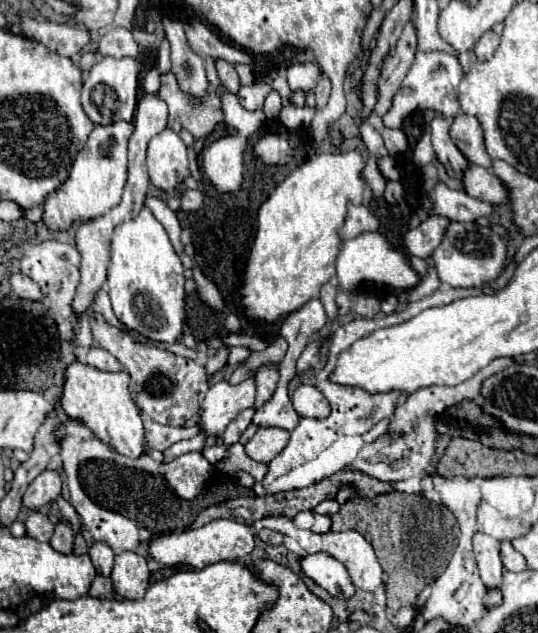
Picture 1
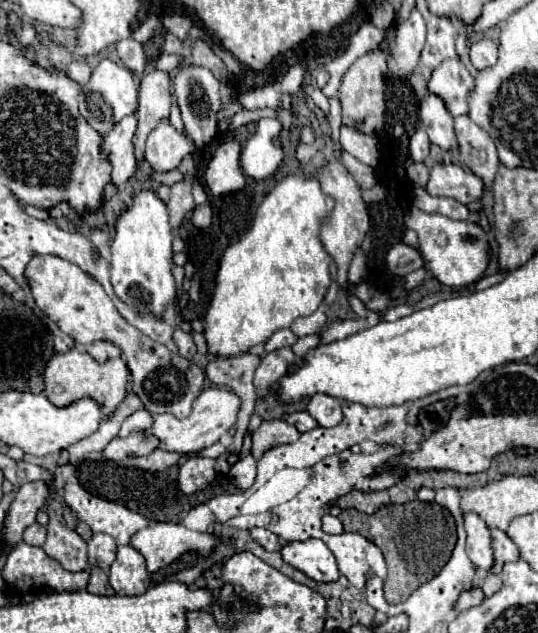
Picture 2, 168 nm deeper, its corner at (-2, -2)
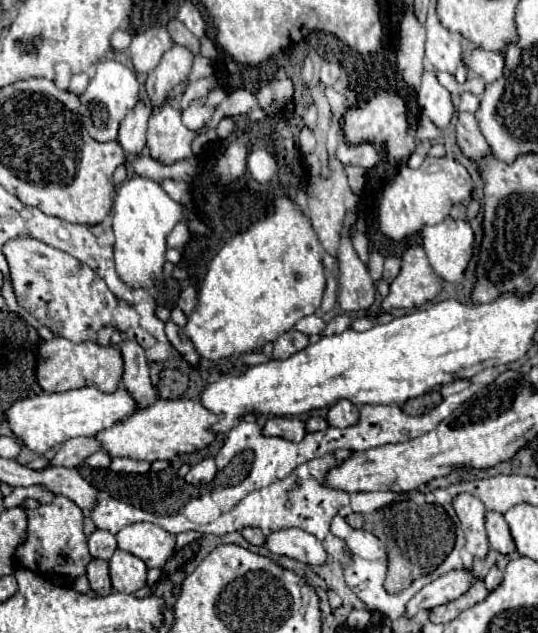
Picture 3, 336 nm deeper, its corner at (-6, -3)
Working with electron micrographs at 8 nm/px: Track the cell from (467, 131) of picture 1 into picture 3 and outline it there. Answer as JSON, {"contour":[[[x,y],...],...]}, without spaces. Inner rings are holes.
{"contour":[[[460,113],[458,121],[456,121],[456,139],[458,145],[462,149],[462,153],[466,157],[470,157],[472,161],[482,159],[484,155],[490,155],[490,147],[484,139],[484,135],[480,133],[478,121],[472,113]]]}

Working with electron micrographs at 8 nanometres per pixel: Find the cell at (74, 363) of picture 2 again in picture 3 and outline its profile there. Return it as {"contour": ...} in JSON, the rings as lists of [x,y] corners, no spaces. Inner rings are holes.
{"contour":[[[52,337],[38,343],[36,351],[36,379],[48,393],[60,393],[92,385],[104,393],[116,391],[122,379],[122,353],[116,345],[98,345],[96,341],[72,343],[64,337]]]}

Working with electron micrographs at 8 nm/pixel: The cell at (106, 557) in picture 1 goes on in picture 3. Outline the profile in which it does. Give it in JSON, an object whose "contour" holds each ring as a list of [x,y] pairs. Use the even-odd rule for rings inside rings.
{"contour":[[[96,529],[90,537],[88,537],[88,549],[90,549],[90,555],[92,557],[98,557],[98,559],[110,559],[112,553],[118,549],[116,545],[116,539],[112,533],[108,531],[102,531],[102,529]]]}

